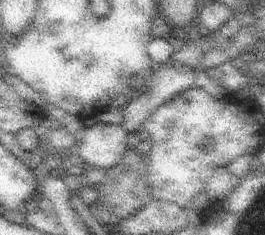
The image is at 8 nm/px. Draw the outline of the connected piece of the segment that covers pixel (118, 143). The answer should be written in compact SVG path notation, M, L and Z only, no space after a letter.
M98 122L81 134L78 154L88 168L98 168L104 172L114 168L126 153L128 133L121 124Z

